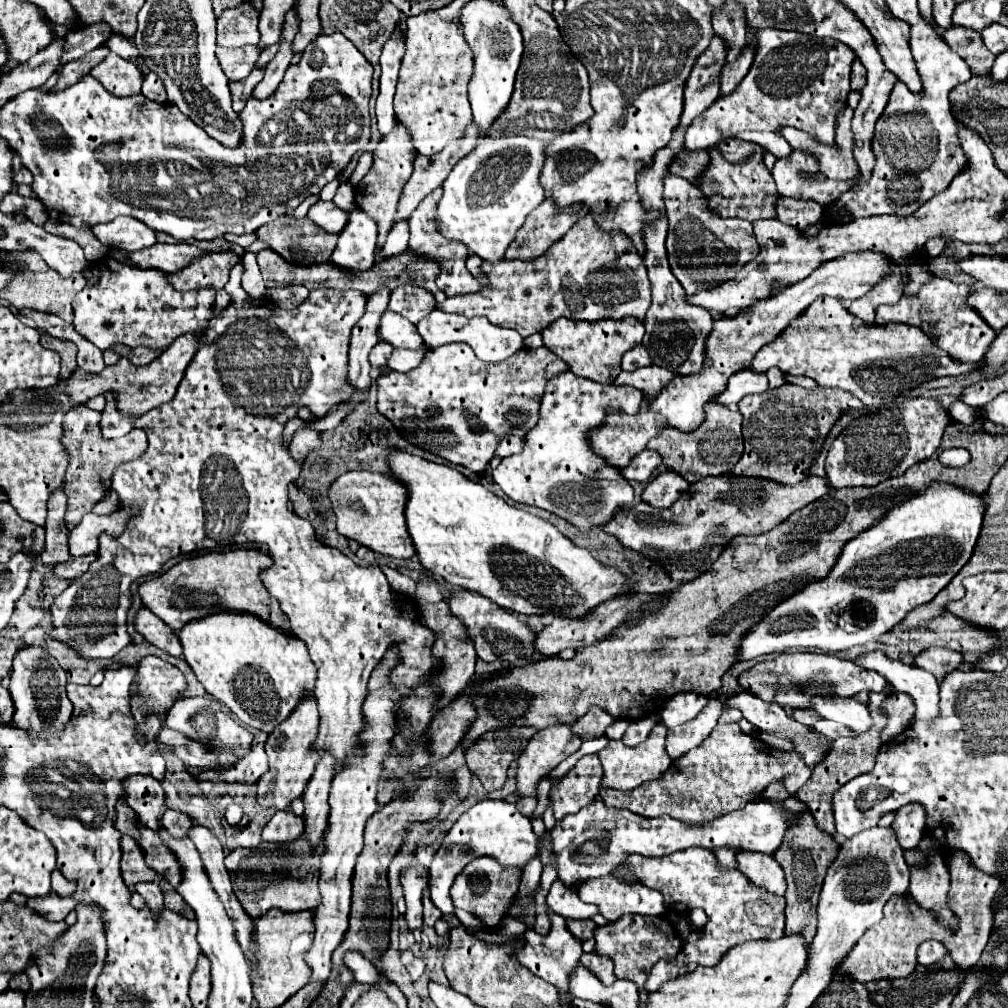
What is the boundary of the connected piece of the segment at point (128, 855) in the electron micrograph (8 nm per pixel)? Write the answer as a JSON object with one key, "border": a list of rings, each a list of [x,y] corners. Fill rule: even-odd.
{"border":[[[121,836],[121,852],[123,852],[121,874],[129,888],[137,886],[139,882],[157,882],[159,880],[159,874],[147,866],[143,848],[131,836]]]}

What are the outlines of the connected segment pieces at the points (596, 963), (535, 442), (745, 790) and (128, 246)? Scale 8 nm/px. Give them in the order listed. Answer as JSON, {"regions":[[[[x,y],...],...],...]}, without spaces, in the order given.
{"regions":[[[[591,950],[581,956],[581,964],[591,970],[605,986],[611,986],[617,980],[617,976],[613,974],[613,960],[609,956],[595,954],[595,950]]],[[[563,372],[553,376],[547,386],[545,394],[541,398],[541,410],[539,410],[539,422],[537,426],[525,436],[525,448],[521,454],[507,456],[501,460],[501,464],[493,470],[493,482],[515,502],[543,508],[567,522],[571,522],[581,532],[591,532],[595,528],[603,528],[607,522],[615,518],[615,514],[627,506],[631,506],[635,494],[627,478],[623,478],[621,470],[617,466],[611,466],[603,456],[599,456],[593,450],[593,444],[589,440],[589,434],[593,428],[601,426],[607,418],[607,410],[617,410],[623,414],[637,414],[639,406],[643,402],[641,390],[627,386],[627,384],[615,384],[615,382],[595,382],[589,378],[579,378],[573,372]]],[[[717,724],[697,748],[675,758],[661,778],[643,782],[627,792],[603,788],[601,784],[599,794],[607,806],[627,808],[647,818],[669,814],[683,822],[709,822],[723,812],[739,810],[747,802],[757,800],[763,788],[773,780],[783,780],[789,790],[799,790],[809,776],[811,770],[807,770],[799,754],[781,752],[755,740],[755,736],[743,734],[739,724]]],[[[119,216],[115,218],[115,222],[93,226],[93,234],[105,246],[127,252],[137,252],[157,244],[157,232],[153,228],[145,226],[137,218],[127,216]]]]}

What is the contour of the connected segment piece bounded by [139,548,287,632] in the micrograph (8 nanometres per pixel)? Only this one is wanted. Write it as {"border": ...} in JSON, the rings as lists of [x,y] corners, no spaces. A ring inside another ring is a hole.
{"border":[[[237,548],[229,552],[207,552],[203,556],[185,558],[169,568],[165,574],[145,580],[139,584],[143,602],[169,602],[169,612],[159,612],[157,616],[167,622],[175,632],[189,618],[203,618],[215,610],[243,610],[259,614],[259,618],[269,620],[273,626],[287,626],[287,616],[281,612],[279,602],[263,586],[259,572],[271,566],[271,558],[259,548]]]}

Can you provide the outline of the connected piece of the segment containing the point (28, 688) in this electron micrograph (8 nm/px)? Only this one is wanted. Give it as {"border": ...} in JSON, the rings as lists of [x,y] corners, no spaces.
{"border":[[[25,646],[13,658],[13,682],[9,692],[15,704],[13,724],[35,738],[55,738],[65,732],[65,724],[71,720],[73,704],[65,694],[65,670],[49,656],[41,646]]]}

